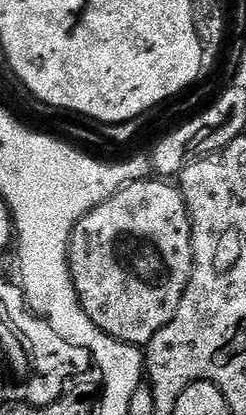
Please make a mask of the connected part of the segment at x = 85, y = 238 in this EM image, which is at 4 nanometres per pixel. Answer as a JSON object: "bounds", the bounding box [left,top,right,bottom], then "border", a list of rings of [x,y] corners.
{"bounds":[68,180,192,348],"border":[[[168,180],[152,181],[130,182],[127,186],[122,187],[118,193],[110,195],[105,202],[99,202],[85,218],[80,220],[74,228],[71,240],[68,241],[68,267],[72,273],[72,283],[76,289],[76,295],[86,312],[86,316],[90,316],[90,320],[94,320],[94,324],[98,328],[102,328],[102,332],[114,340],[141,348],[147,347],[148,342],[154,340],[154,336],[158,336],[158,332],[162,332],[162,328],[166,328],[166,324],[170,324],[174,320],[174,312],[178,312],[178,304],[182,304],[182,296],[190,284],[190,276],[192,275],[192,221],[190,220],[190,212],[186,208],[186,200],[182,196],[179,185],[172,183],[171,186],[168,183],[171,181]]]}

